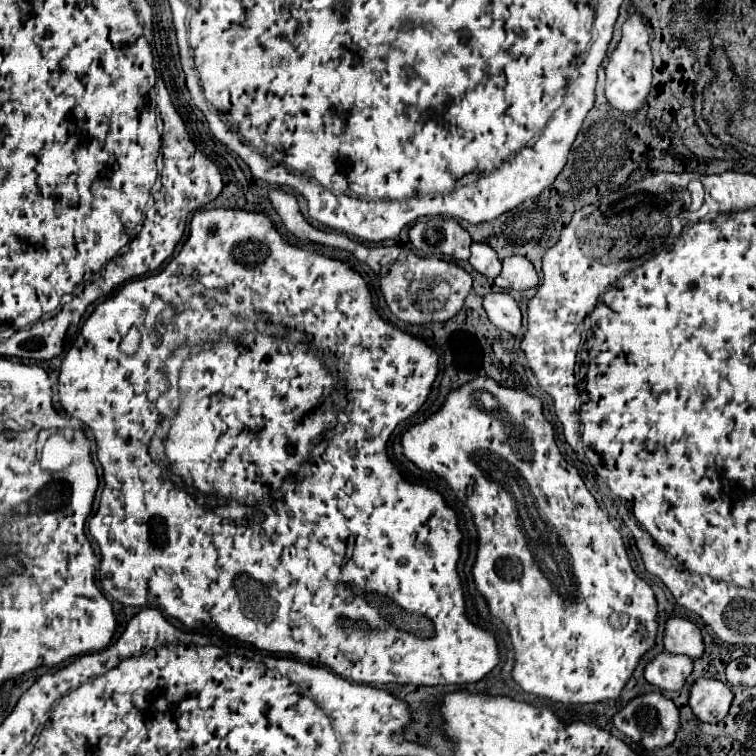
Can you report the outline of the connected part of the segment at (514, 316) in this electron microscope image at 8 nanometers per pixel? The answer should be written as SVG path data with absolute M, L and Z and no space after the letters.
M489 293L483 299L483 307L491 323L511 335L517 335L521 329L521 309L507 293Z

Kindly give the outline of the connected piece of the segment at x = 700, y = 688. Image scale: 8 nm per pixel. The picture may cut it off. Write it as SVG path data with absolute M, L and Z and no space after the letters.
M699 679L691 687L689 705L701 723L719 723L727 717L733 701L731 689L717 679Z

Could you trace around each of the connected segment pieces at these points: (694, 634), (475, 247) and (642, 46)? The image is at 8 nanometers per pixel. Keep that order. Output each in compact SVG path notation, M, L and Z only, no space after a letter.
M671 617L665 623L665 649L673 655L687 655L697 661L705 653L701 631L689 619Z
M473 243L471 245L471 257L469 263L475 271L479 271L485 277L495 279L501 273L501 261L497 259L497 253L487 243Z
M639 15L629 17L623 25L623 37L621 37L617 49L613 51L613 55L609 59L609 65L605 67L605 73L607 73L607 83L605 83L607 101L623 113L635 113L643 105L643 101L649 93L653 61L651 61L651 49L649 49L647 41L649 41L649 33L647 33L645 25L641 23Z

